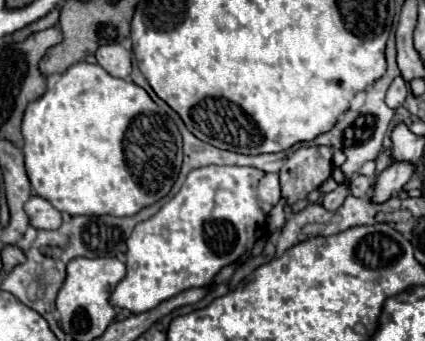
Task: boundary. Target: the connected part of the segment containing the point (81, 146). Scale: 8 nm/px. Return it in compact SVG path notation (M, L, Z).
M77 62L53 90L27 104L23 116L23 154L33 190L59 212L71 216L133 216L171 190L181 168L181 134L173 120L157 114L159 106L137 84L109 76L99 64Z

